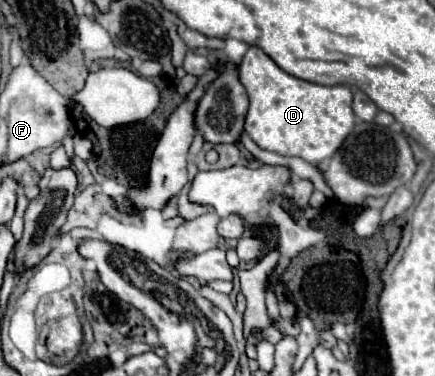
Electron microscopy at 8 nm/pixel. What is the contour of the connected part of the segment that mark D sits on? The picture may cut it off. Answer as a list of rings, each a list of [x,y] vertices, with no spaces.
[[[249,47],[239,63],[239,81],[249,95],[249,113],[245,117],[245,133],[267,151],[279,155],[301,157],[307,163],[319,163],[329,159],[355,125],[355,113],[351,109],[353,93],[347,85],[315,85],[297,79],[275,65],[259,47]]]

